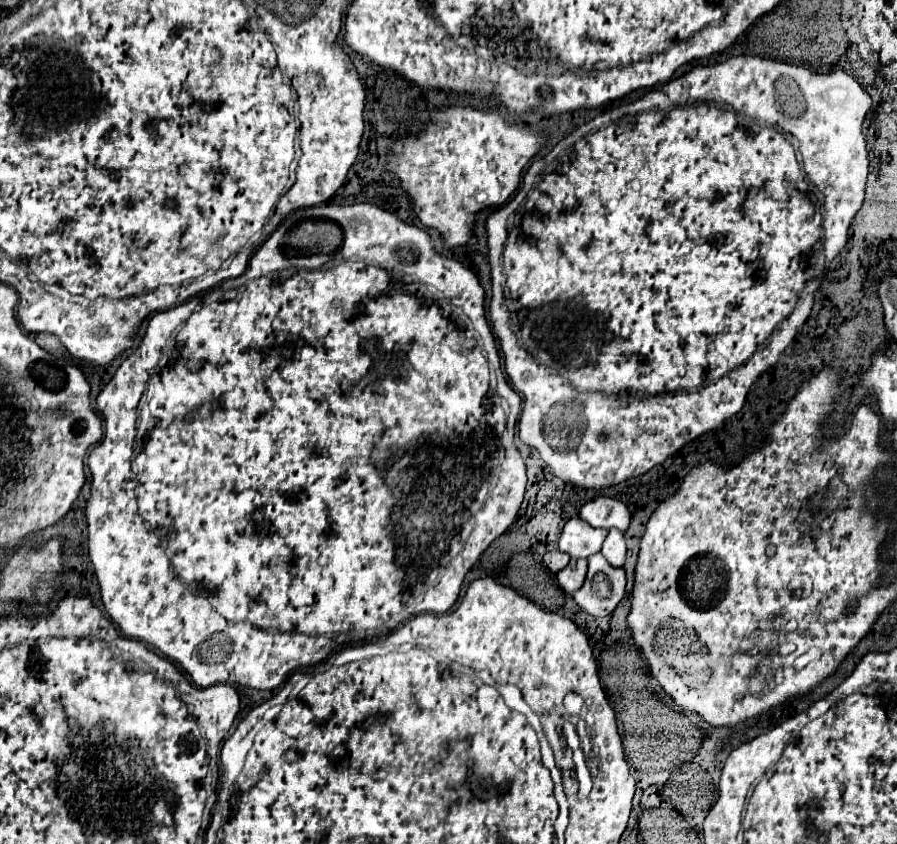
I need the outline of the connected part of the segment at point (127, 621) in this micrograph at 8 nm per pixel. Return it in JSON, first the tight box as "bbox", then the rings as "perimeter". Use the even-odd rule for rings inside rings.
{"bbox":[86,205,526,689],"perimeter":[[[318,205],[314,209],[318,209],[318,213],[302,211],[302,221],[283,221],[266,239],[266,243],[252,255],[246,273],[242,273],[240,277],[228,279],[184,305],[152,315],[140,345],[122,361],[114,377],[96,399],[100,417],[104,421],[104,437],[98,445],[94,445],[88,457],[94,485],[90,485],[86,519],[90,531],[88,555],[98,577],[104,607],[126,637],[140,639],[156,647],[170,661],[176,661],[192,677],[192,683],[196,687],[210,687],[214,683],[238,683],[254,689],[278,689],[294,671],[314,667],[316,663],[326,659],[338,645],[338,641],[332,637],[338,637],[340,645],[350,643],[352,639],[370,641],[378,635],[388,635],[400,623],[406,623],[418,613],[448,611],[458,599],[458,591],[468,569],[490,547],[490,543],[512,525],[524,499],[526,465],[516,445],[512,443],[522,398],[514,391],[500,365],[495,336],[492,335],[486,316],[484,289],[476,275],[460,261],[438,253],[434,249],[432,235],[426,229],[402,221],[398,215],[378,205]],[[300,245],[302,269],[287,269],[291,263],[285,258],[282,247],[286,249],[286,253],[290,253],[290,257],[294,257],[296,263],[298,257],[294,253]],[[458,407],[464,409],[464,415],[446,415],[456,413]],[[304,633],[330,633],[330,637],[306,637]]]}

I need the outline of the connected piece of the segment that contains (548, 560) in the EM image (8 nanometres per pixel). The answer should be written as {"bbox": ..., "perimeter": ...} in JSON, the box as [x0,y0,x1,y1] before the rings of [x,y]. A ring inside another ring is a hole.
{"bbox":[544,551,570,573],"perimeter":[[[550,551],[550,553],[544,555],[544,565],[554,573],[564,569],[568,565],[568,561],[570,561],[570,557],[566,553],[562,553],[562,551]]]}

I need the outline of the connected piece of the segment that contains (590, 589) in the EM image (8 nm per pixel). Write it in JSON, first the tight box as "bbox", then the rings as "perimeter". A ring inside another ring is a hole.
{"bbox":[574,553,626,617],"perimeter":[[[602,553],[588,559],[588,575],[584,585],[574,593],[574,601],[590,615],[604,617],[614,611],[626,593],[624,569],[612,567]]]}

